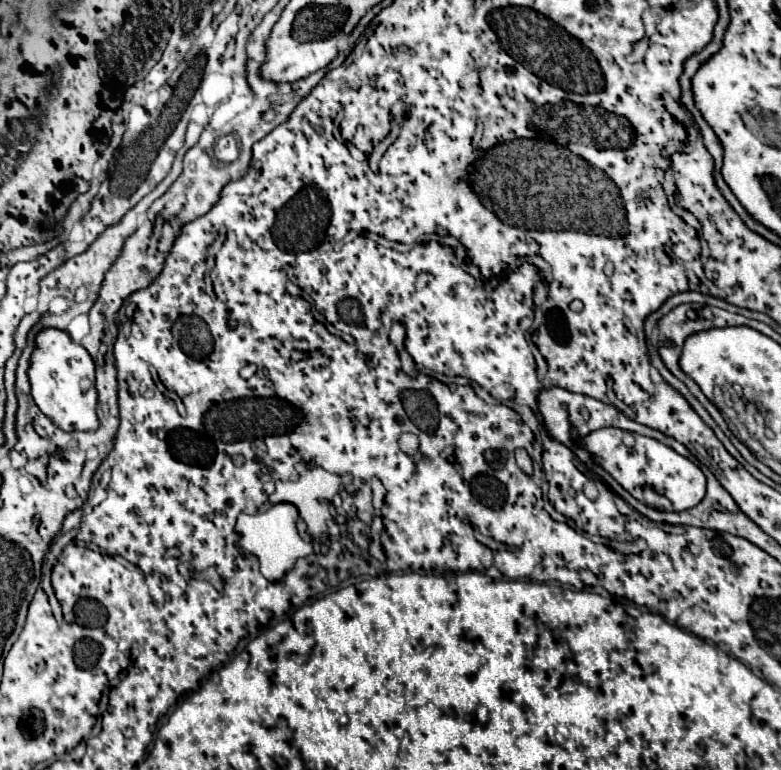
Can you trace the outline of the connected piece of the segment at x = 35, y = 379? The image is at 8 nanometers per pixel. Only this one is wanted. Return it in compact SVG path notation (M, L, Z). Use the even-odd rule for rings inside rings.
M44 329L36 337L36 351L32 353L30 383L36 405L64 431L96 430L99 420L96 414L98 393L94 387L94 361L88 351L74 343L64 331Z

